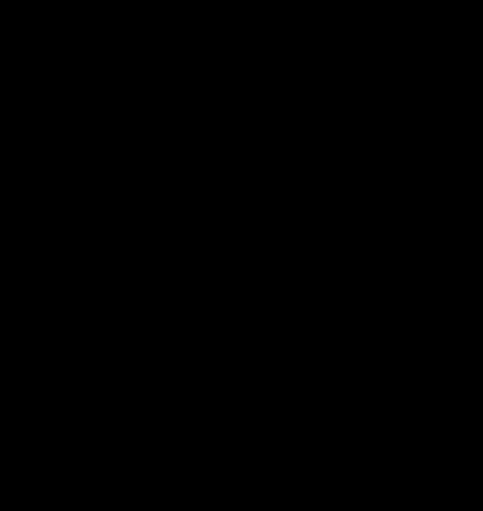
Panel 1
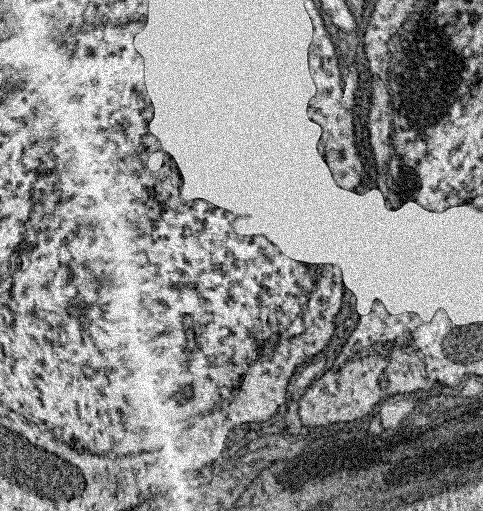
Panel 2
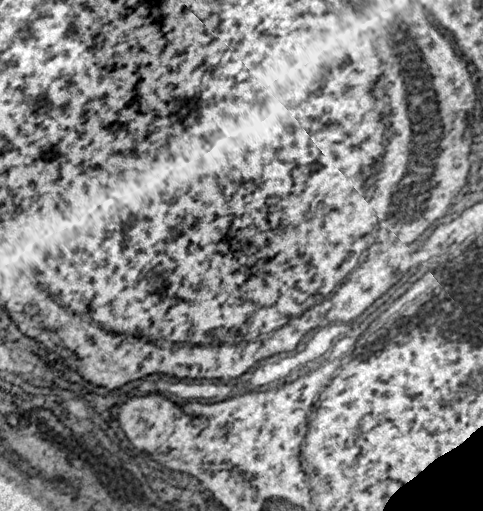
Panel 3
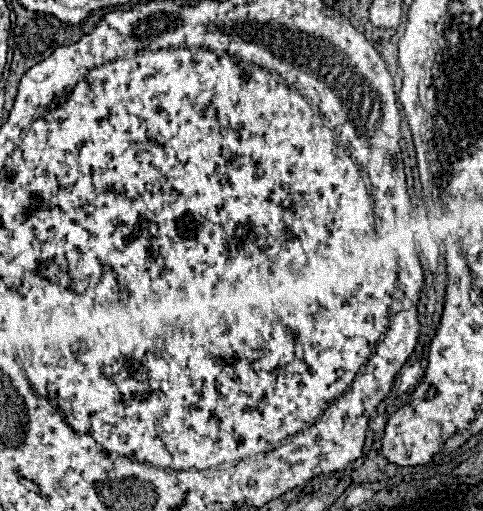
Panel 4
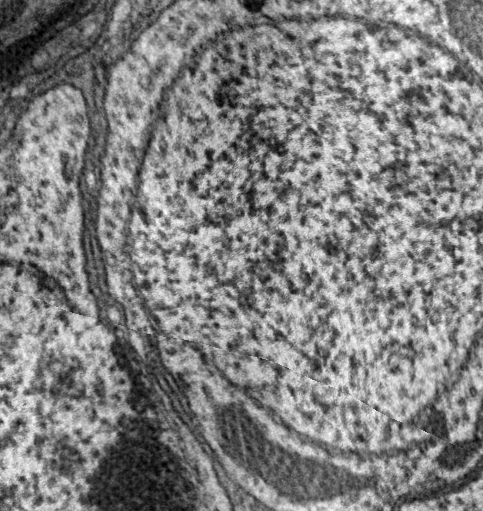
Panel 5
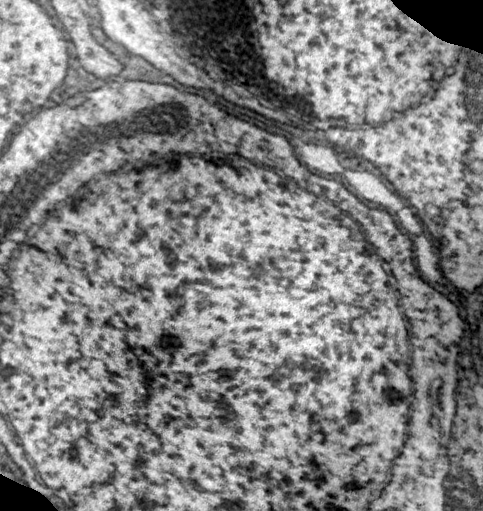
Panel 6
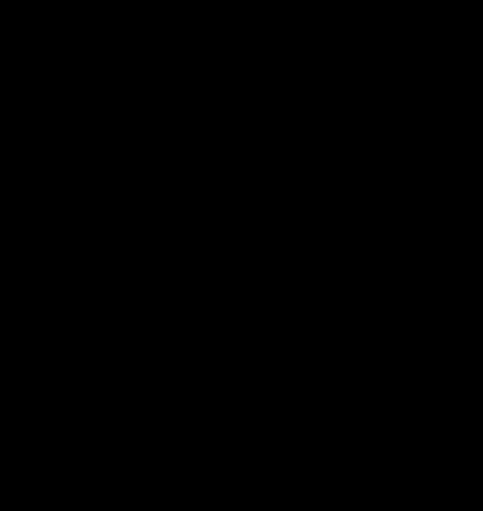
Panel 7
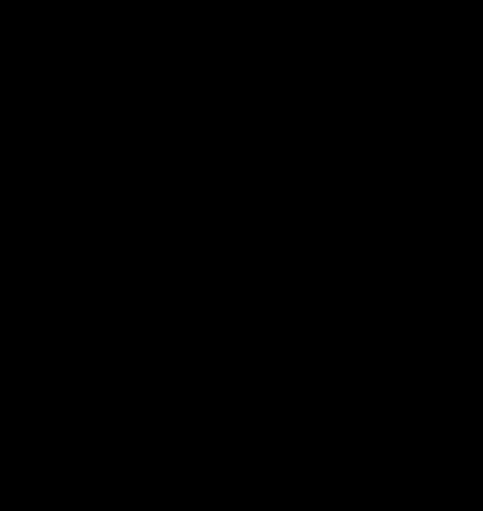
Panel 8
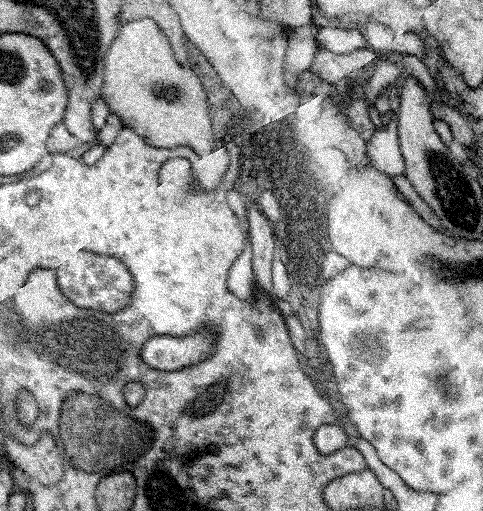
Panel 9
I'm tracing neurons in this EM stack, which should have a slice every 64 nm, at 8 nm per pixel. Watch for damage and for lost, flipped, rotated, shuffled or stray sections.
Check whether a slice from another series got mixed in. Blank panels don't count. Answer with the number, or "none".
9

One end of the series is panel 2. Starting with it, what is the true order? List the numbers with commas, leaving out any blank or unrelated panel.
2, 6, 3, 4, 5

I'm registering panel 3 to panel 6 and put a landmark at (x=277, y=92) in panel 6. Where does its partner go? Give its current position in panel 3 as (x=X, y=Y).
(x=395, y=334)

